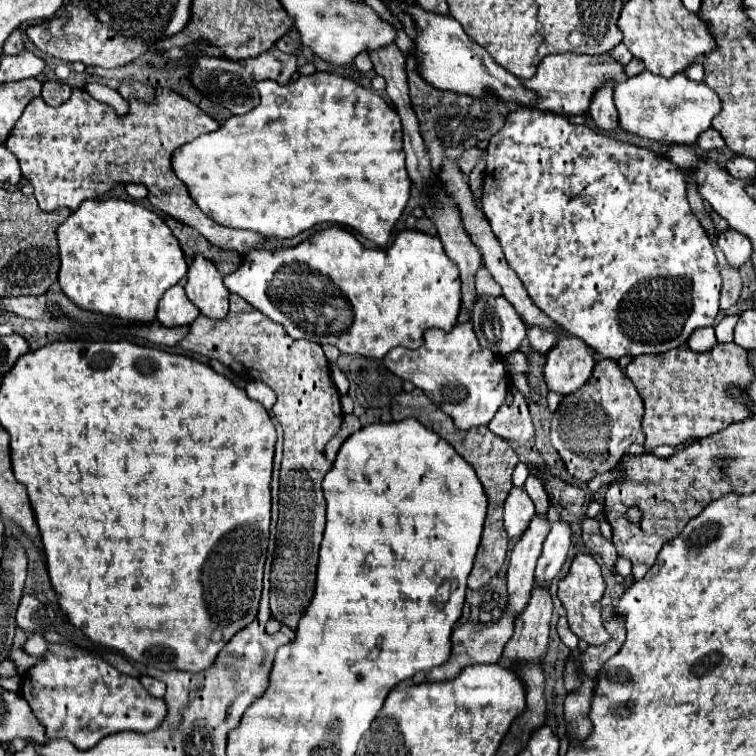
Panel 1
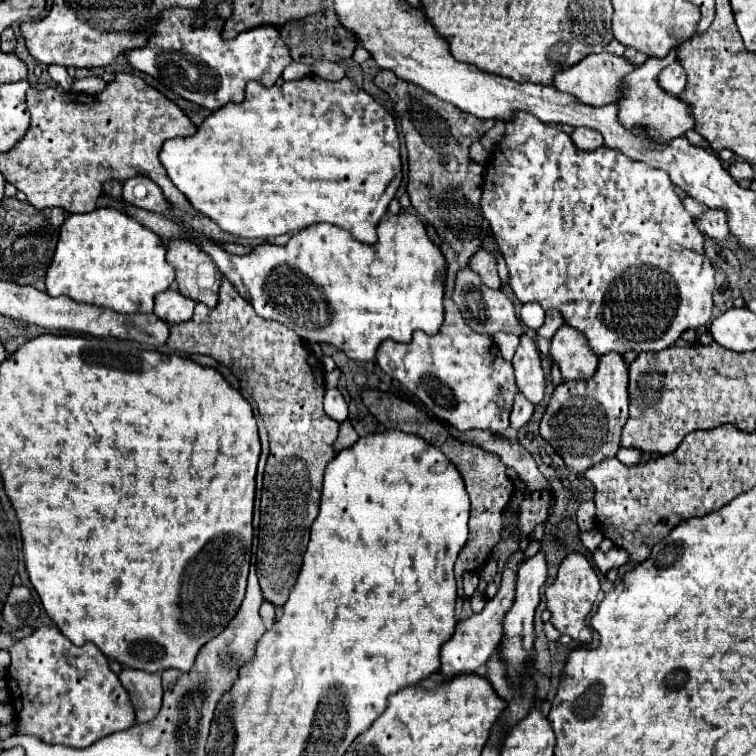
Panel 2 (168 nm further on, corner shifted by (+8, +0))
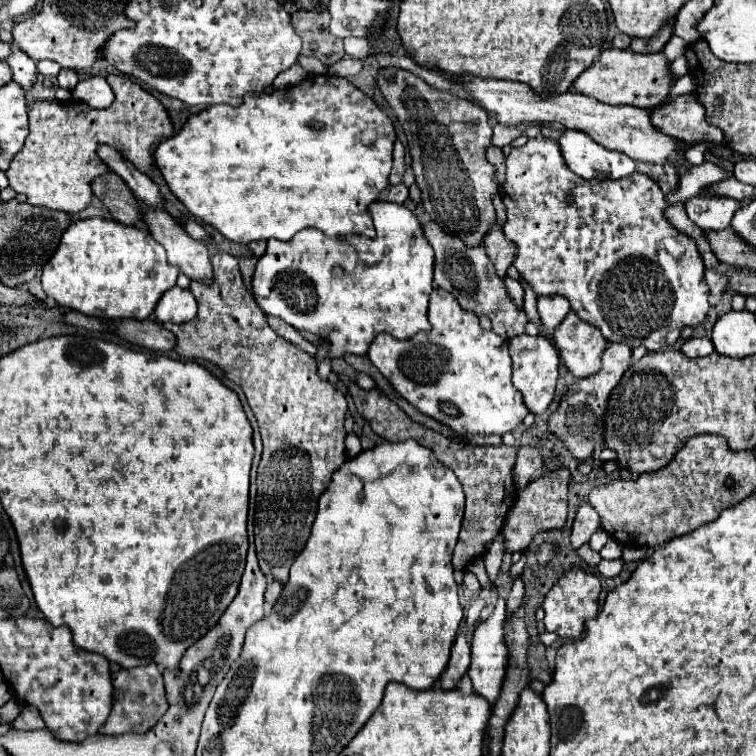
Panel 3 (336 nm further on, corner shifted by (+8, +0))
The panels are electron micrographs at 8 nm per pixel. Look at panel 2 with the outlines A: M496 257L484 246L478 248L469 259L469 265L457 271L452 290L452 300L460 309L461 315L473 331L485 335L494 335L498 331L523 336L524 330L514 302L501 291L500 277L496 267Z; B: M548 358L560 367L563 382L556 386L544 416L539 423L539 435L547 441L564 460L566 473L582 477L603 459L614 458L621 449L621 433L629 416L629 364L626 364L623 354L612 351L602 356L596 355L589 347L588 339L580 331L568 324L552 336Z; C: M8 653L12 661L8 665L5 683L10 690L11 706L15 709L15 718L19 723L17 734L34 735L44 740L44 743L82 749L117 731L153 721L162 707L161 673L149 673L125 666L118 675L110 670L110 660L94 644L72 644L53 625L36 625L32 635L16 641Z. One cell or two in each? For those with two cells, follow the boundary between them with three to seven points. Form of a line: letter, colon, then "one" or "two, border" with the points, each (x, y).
A: two, border (469, 265), (488, 286), (499, 289)
B: two, border (599, 356), (596, 369), (588, 378), (563, 380)
C: two, border (119, 675), (119, 682), (126, 691), (133, 707), (136, 723)

